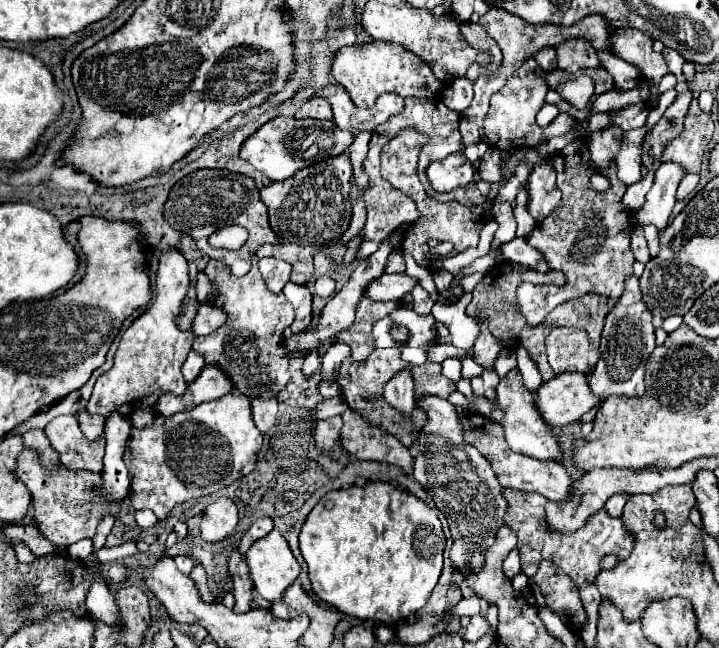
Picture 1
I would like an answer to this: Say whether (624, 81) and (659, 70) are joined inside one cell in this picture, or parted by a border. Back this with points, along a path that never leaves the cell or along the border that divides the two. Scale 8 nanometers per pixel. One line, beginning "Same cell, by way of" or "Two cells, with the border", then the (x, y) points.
Two cells, with the border (612, 52), (617, 57), (621, 57), (621, 59), (634, 65), (634, 68), (637, 68), (639, 72), (641, 81)

